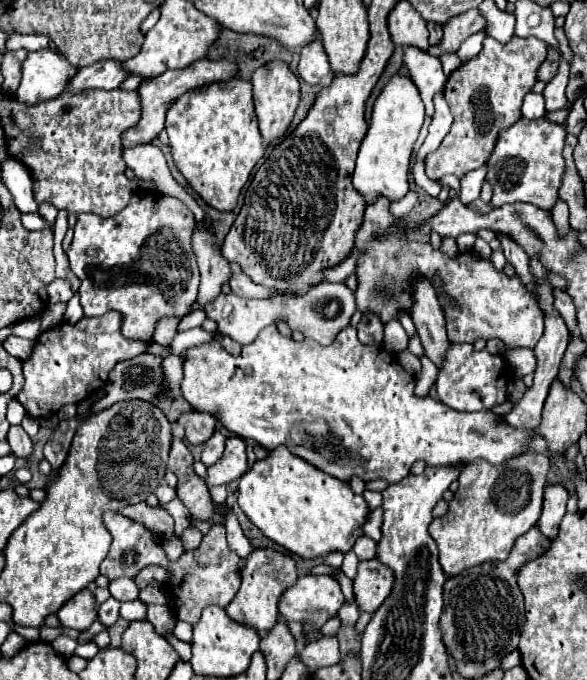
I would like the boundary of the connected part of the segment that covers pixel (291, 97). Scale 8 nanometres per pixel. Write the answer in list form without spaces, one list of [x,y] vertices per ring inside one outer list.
[[[272,61],[272,63],[254,71],[252,85],[254,85],[254,107],[256,107],[258,127],[260,127],[262,137],[266,139],[266,143],[270,143],[270,141],[282,137],[288,131],[288,127],[294,119],[294,113],[300,105],[298,77],[288,69],[286,63]]]

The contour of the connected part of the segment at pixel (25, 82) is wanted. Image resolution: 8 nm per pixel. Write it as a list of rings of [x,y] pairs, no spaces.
[[[50,47],[28,53],[22,63],[22,77],[16,97],[28,105],[54,99],[64,91],[76,73],[78,67],[70,65],[62,53],[56,53]]]

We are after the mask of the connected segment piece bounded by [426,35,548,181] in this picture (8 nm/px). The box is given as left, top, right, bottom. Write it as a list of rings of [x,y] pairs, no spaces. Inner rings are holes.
[[[486,37],[482,51],[470,61],[462,63],[446,81],[444,97],[454,115],[450,133],[444,137],[440,147],[426,157],[426,175],[436,181],[452,173],[458,179],[468,171],[482,167],[490,151],[496,145],[498,133],[512,127],[520,113],[520,105],[526,93],[532,91],[538,81],[536,71],[548,55],[548,45],[536,37],[512,37],[506,45],[498,43],[492,37]]]

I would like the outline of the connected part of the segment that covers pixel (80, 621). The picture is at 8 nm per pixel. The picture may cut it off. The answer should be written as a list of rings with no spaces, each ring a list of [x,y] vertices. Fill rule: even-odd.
[[[82,589],[56,615],[58,615],[62,627],[76,629],[76,631],[86,631],[96,621],[96,615],[98,615],[96,599],[94,599],[92,591]]]

